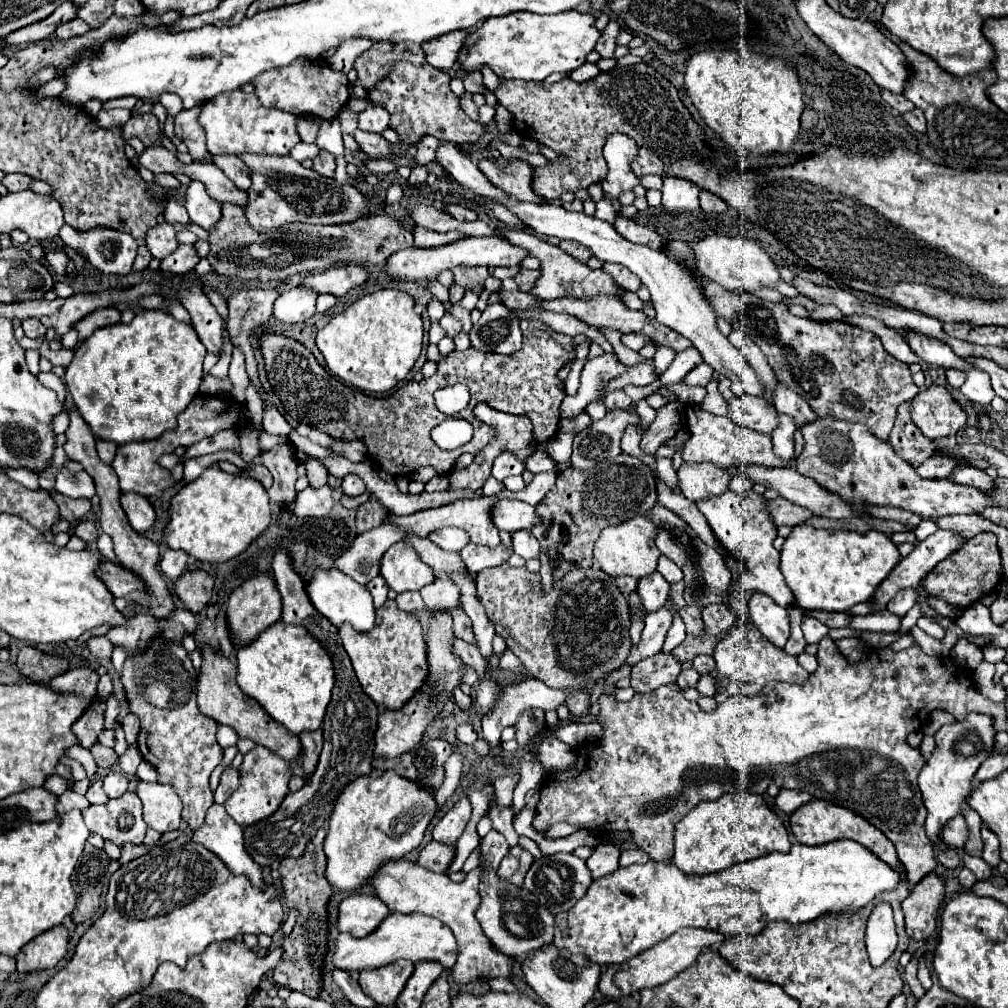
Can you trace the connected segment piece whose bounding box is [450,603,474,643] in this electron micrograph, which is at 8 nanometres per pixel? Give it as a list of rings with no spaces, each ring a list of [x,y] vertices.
[[[462,603],[454,609],[450,609],[450,615],[454,619],[454,635],[468,641],[468,643],[474,643],[474,633],[472,633],[472,625],[470,625],[470,617],[464,613],[462,609]]]

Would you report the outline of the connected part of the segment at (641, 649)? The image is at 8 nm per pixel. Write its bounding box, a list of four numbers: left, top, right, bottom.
[626,605,674,665]

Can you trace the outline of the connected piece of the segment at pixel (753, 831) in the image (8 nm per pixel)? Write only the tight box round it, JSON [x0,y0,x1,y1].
[672,793,790,875]

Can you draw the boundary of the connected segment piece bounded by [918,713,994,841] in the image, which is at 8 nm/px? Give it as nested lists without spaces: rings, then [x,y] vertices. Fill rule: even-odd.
[[[970,713],[964,721],[944,725],[936,731],[936,749],[926,761],[924,769],[918,775],[918,785],[922,791],[924,805],[928,809],[926,817],[926,835],[930,841],[940,841],[944,825],[962,813],[962,803],[972,793],[972,779],[978,767],[988,759],[990,747],[994,747],[994,729],[992,719],[986,715]]]

